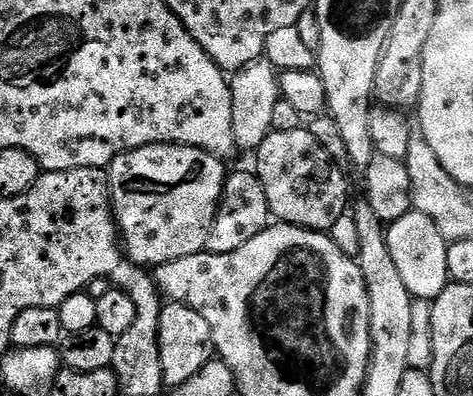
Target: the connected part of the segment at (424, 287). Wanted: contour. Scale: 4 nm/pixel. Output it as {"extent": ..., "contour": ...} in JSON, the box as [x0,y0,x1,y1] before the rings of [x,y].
{"extent":[387,210,450,301],"contour":[[[411,210],[387,228],[390,257],[394,257],[394,265],[398,265],[398,273],[405,283],[406,289],[416,301],[431,301],[444,292],[450,280],[446,269],[446,253],[449,242],[438,233],[434,221],[416,210]]]}

